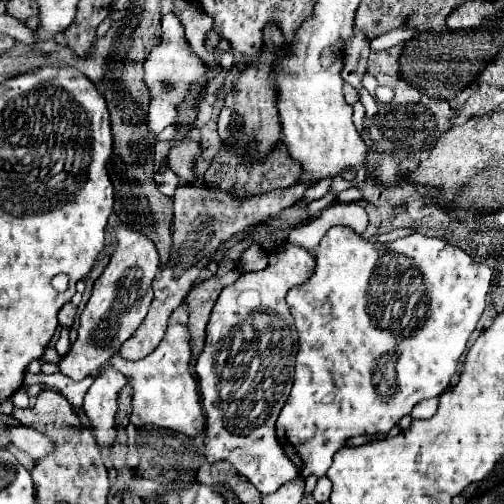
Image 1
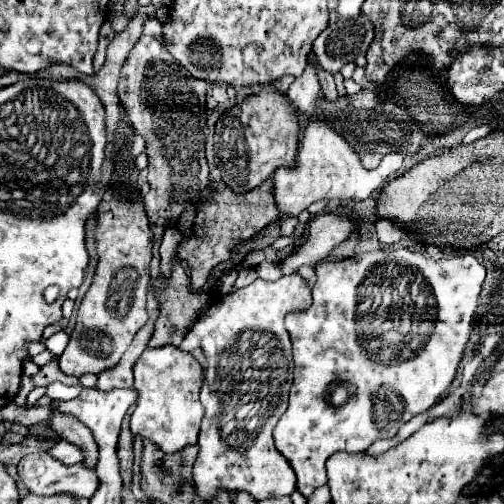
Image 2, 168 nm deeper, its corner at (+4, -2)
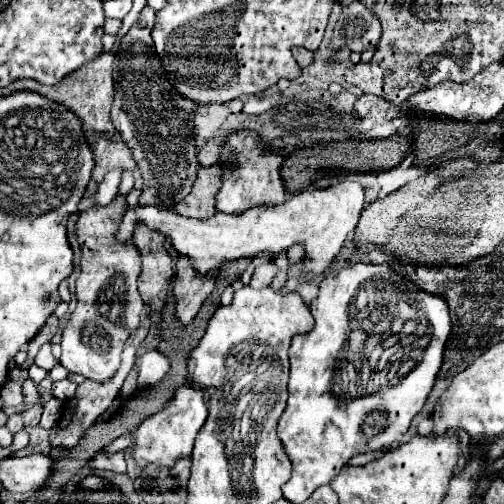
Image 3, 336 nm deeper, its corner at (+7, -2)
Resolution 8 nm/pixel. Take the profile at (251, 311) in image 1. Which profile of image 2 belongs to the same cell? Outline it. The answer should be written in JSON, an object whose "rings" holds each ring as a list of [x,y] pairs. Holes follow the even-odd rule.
{"rings":[[[291,273],[291,275],[283,275],[277,281],[267,281],[267,279],[255,279],[251,285],[243,287],[243,289],[235,289],[233,293],[223,295],[217,303],[213,303],[209,307],[207,313],[203,313],[197,323],[189,329],[189,333],[185,335],[181,349],[189,351],[203,369],[203,385],[201,385],[201,405],[205,407],[205,417],[201,423],[201,435],[199,435],[199,455],[197,461],[193,465],[193,481],[195,481],[195,489],[203,499],[211,499],[217,491],[247,491],[251,493],[257,501],[259,499],[267,499],[267,497],[283,497],[283,495],[291,495],[297,487],[295,487],[295,473],[291,471],[291,465],[287,463],[287,459],[283,459],[283,455],[275,449],[273,443],[273,427],[279,421],[279,417],[285,413],[287,409],[287,397],[289,397],[289,389],[291,389],[291,381],[293,381],[293,359],[291,359],[291,339],[287,329],[283,327],[283,317],[287,315],[287,311],[297,311],[303,307],[309,307],[311,303],[311,289],[307,285],[307,281],[299,275],[299,273]]]}

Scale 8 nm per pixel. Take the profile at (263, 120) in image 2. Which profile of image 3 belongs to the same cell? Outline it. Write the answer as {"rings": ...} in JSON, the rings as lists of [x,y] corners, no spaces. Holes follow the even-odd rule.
{"rings":[[[238,131],[226,139],[220,159],[224,161],[224,185],[216,195],[216,211],[228,215],[242,215],[252,207],[270,207],[286,201],[286,189],[280,179],[280,167],[284,157],[280,153],[266,153],[266,145],[258,141],[254,131]]]}

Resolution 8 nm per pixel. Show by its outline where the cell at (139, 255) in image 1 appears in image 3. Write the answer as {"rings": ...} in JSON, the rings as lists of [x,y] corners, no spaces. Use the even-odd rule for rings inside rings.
{"rings":[[[118,199],[108,207],[92,207],[80,211],[76,223],[76,239],[82,249],[80,275],[76,279],[76,309],[62,335],[60,363],[86,379],[102,381],[110,379],[120,365],[122,347],[128,335],[140,323],[140,311],[144,307],[136,289],[140,275],[140,253],[132,243],[116,243],[114,233],[120,225],[120,215],[126,211],[126,201]]]}

